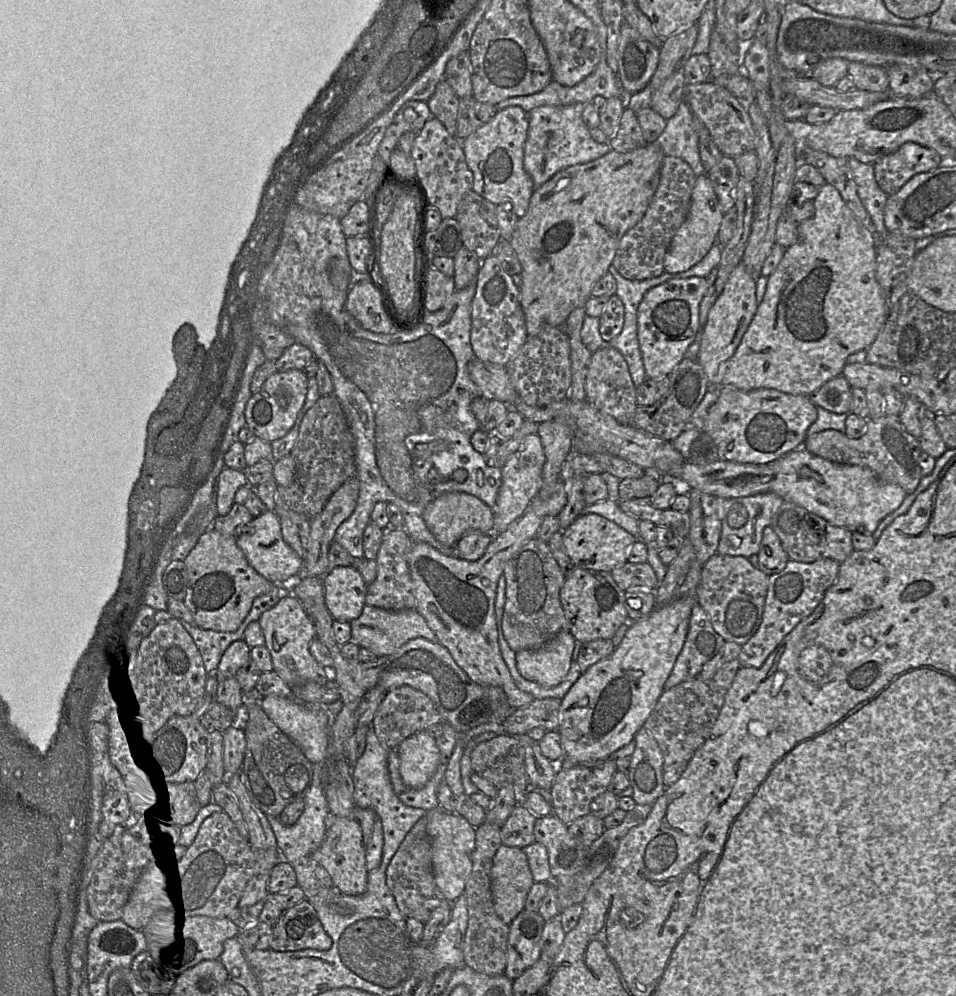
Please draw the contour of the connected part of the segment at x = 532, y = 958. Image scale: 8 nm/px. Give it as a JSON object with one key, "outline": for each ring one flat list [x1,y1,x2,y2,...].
{"outline":[[523,909,509,925,505,975,515,980,541,956,545,920,537,911]]}

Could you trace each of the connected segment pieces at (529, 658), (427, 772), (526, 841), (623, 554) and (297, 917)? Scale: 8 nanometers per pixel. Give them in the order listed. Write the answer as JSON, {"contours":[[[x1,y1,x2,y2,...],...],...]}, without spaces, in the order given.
{"contours":[[[569,630,559,632,539,649,516,652,517,669,529,681,555,687,568,674,574,646,575,638]],[[426,730,404,739,397,747,399,771,404,784,421,788,435,774,440,762,436,739]],[[517,804,500,829,501,843,521,849,534,843,537,818,524,804]],[[594,513,581,514,562,534,566,552,574,565,594,571,611,572,628,562,629,549,637,541,615,522]],[[303,899,282,911,273,927,270,948,275,951,329,950,332,938,325,931,316,909]]]}

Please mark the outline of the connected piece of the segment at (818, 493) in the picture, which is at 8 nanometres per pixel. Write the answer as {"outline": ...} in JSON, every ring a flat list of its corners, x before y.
{"outline":[[803,447,767,464,719,460,707,465,694,465,686,461,681,468,673,468,663,477,678,482,682,489,697,489,723,498,773,492,834,526,870,535,883,518,902,504,907,494,901,486,882,481,866,466,835,463,813,455]]}

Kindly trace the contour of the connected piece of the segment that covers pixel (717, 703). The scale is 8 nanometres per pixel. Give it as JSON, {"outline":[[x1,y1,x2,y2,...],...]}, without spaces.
{"outline":[[737,658,725,663,710,680,694,677,663,691,643,727,650,731,662,751,664,771,673,764,688,763,708,739,740,667]]}

